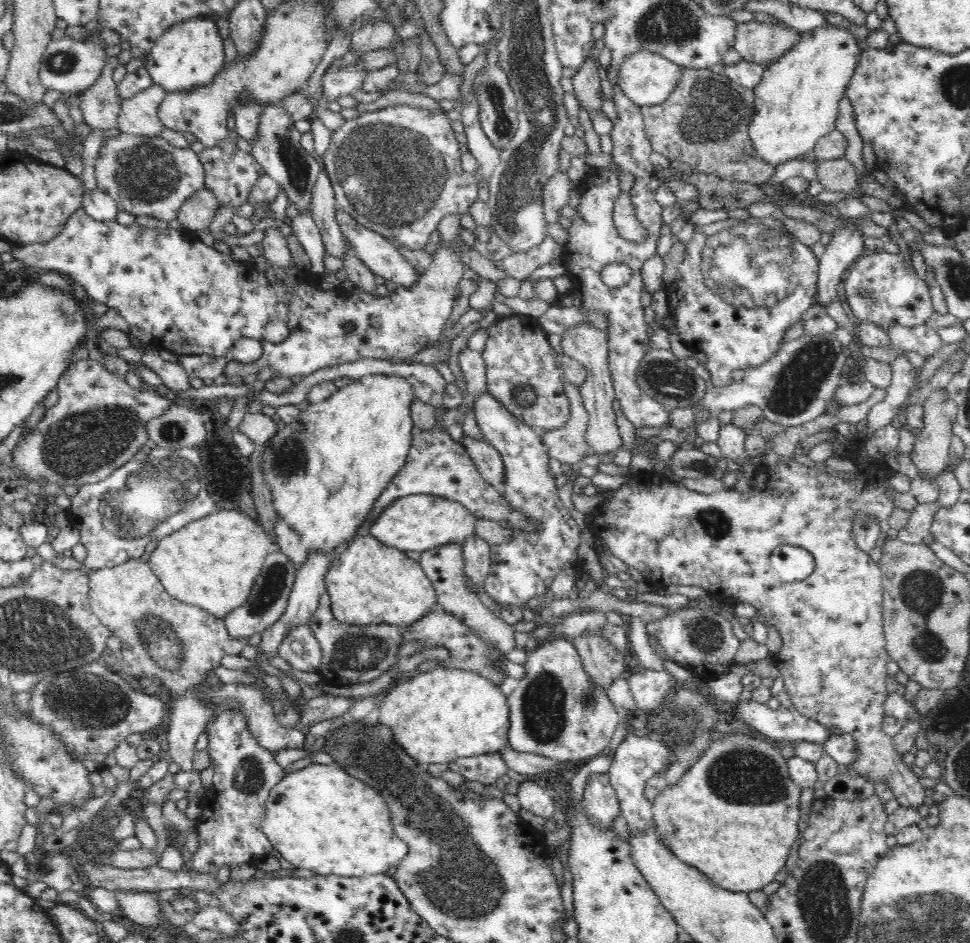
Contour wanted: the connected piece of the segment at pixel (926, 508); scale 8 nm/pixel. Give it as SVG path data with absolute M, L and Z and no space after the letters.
M939 501L931 503L917 503L912 510L908 524L898 531L897 537L906 544L920 544L924 538L930 536L934 514L942 508Z

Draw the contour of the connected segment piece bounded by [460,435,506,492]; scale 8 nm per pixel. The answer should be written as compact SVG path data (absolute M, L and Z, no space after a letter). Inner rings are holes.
M463 435L460 441L472 457L484 481L498 492L504 492L506 478L502 455L486 439L478 440Z

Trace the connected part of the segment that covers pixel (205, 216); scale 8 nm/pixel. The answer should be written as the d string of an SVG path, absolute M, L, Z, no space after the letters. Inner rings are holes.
M204 186L184 201L177 219L182 224L182 230L195 234L196 231L210 226L217 209L215 196Z

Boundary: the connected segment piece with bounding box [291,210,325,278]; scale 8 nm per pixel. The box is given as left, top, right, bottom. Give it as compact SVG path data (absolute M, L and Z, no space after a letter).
M305 210L291 220L291 227L293 228L293 235L296 236L310 258L310 272L323 278L325 272L323 261L325 255L324 241L322 241L322 233L313 215Z

